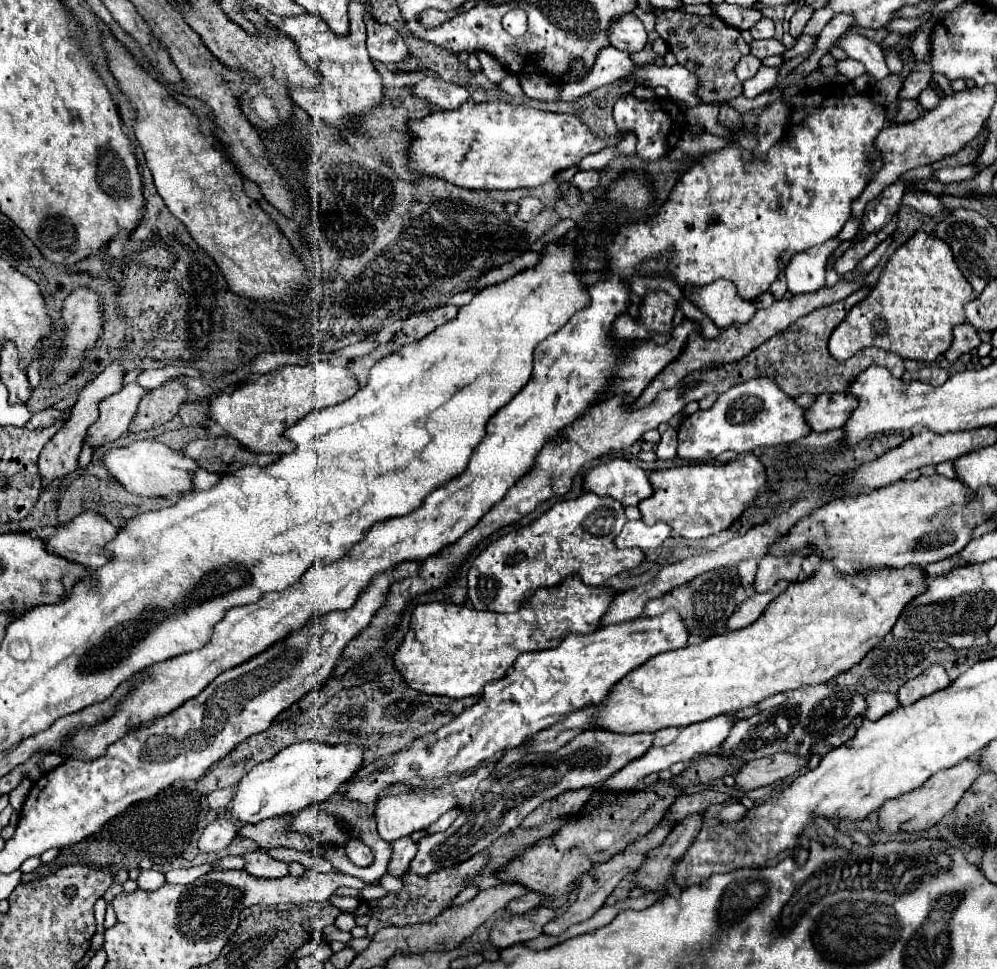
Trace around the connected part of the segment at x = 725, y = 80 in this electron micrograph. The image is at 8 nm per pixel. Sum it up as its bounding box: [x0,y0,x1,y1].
[655,10,749,102]

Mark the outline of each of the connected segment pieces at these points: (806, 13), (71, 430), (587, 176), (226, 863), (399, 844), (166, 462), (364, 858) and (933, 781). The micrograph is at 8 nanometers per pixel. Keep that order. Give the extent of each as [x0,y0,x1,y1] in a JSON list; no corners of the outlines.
[[789,2,815,38],[39,360,127,486],[573,170,599,192],[215,856,243,870],[387,836,417,876],[103,440,197,498],[345,836,373,866],[879,758,981,832]]

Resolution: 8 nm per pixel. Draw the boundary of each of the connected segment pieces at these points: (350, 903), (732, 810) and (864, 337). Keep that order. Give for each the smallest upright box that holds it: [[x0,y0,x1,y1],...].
[[331,894,359,912],[719,804,745,820],[829,232,975,362]]

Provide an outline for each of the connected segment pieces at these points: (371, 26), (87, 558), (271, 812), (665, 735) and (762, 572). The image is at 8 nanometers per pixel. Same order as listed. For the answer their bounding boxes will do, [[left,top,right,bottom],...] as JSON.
[[365,14,411,64],[43,512,119,568],[229,742,363,824],[653,728,679,746],[755,554,801,592]]

